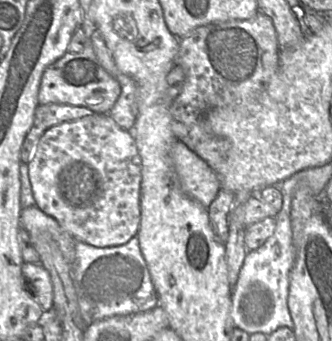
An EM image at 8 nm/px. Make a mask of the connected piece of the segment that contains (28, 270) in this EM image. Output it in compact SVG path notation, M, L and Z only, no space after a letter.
M24 262L21 268L26 288L44 311L53 303L53 286L48 271L39 263Z

